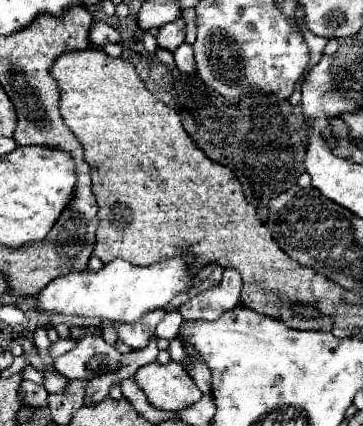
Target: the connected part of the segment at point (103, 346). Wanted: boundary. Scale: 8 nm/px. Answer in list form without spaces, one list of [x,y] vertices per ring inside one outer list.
[[[84,335],[74,349],[54,361],[54,369],[68,379],[94,379],[120,367],[120,353],[102,335]]]

